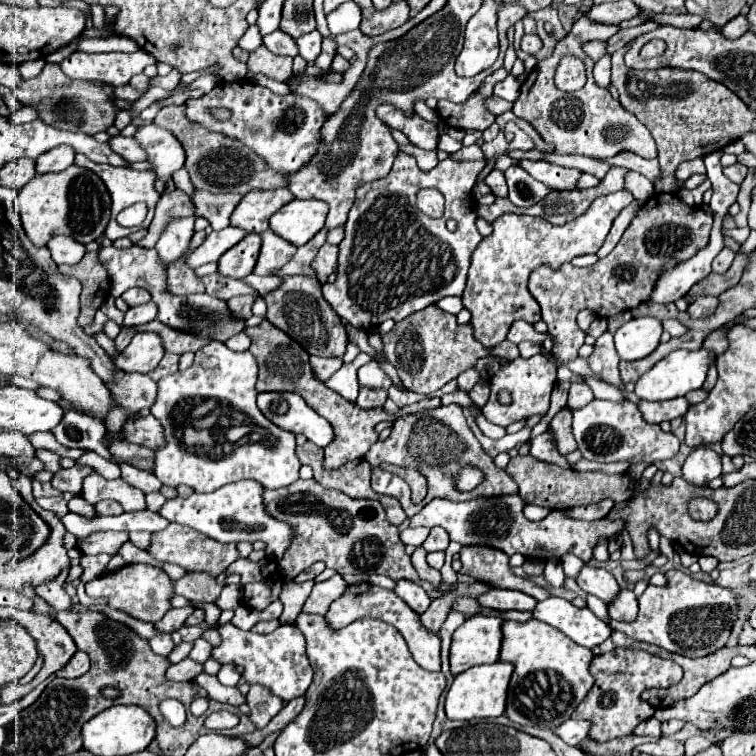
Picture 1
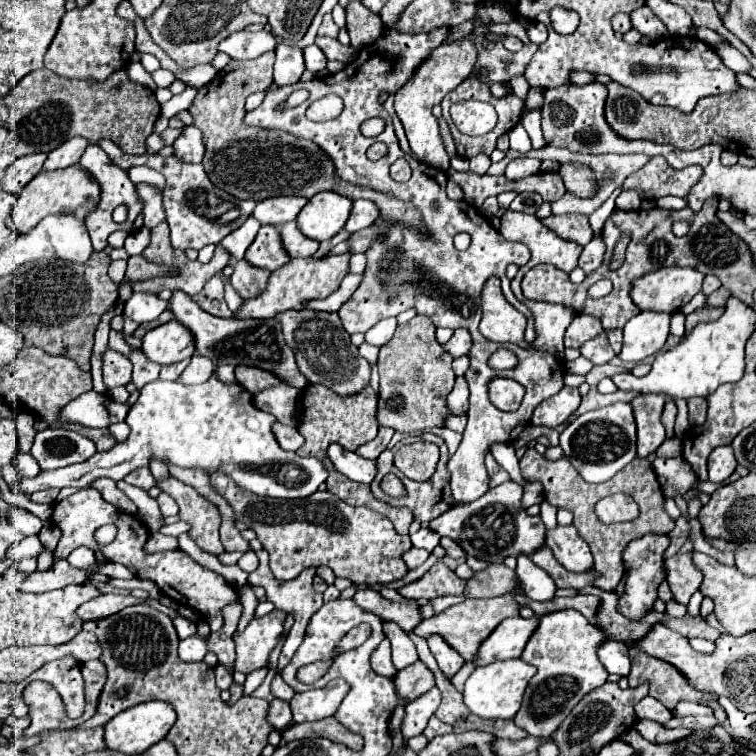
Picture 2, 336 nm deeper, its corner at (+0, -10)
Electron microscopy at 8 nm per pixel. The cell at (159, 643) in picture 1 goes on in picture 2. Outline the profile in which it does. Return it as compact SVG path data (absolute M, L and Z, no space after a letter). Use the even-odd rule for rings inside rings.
M191 635L179 643L179 657L183 661L203 661L207 655L207 637Z

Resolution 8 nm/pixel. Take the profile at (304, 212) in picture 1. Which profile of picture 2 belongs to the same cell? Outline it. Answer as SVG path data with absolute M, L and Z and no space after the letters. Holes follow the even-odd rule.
M333 191L317 193L301 209L297 225L309 239L325 241L343 229L345 219L349 217L351 211L351 203L351 199L335 195Z

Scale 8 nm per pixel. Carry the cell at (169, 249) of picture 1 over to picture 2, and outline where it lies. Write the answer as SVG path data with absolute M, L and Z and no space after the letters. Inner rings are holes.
M137 185L137 191L139 191L139 197L143 199L145 207L143 207L143 213L145 213L145 227L153 229L155 225L159 225L163 219L165 219L165 211L163 211L163 197L157 189L153 189L151 185Z

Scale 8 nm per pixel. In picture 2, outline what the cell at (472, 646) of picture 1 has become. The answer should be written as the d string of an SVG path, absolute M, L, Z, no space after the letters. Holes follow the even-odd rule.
M511 617L497 625L497 629L481 643L481 651L477 653L475 665L487 665L499 659L521 657L529 637L539 627L539 617L523 619Z

